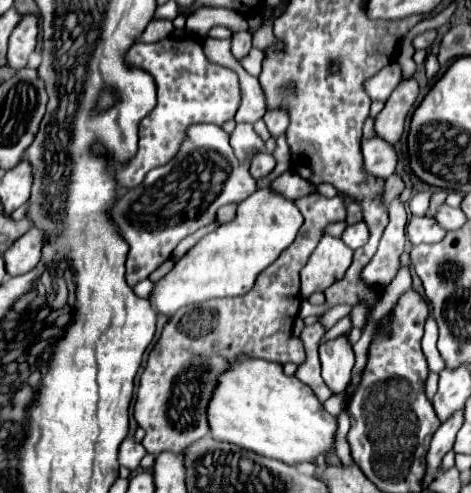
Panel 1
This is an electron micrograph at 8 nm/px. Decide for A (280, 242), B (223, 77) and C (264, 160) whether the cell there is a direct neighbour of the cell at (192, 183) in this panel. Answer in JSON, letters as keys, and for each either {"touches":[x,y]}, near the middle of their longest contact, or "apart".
{"A":{"touches":[247,196]},"B":{"touches":[175,154]},"C":{"touches":[249,167]}}

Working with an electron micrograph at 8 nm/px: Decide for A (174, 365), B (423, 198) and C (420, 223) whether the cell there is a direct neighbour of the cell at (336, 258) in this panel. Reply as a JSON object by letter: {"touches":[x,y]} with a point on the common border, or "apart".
{"A":{"touches":[303,267]},"B":"apart","C":"apart"}

